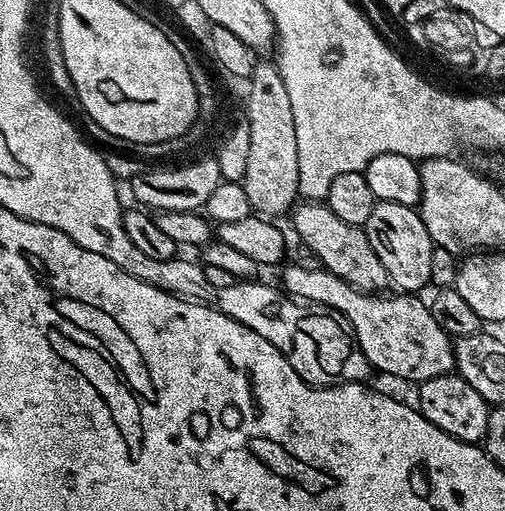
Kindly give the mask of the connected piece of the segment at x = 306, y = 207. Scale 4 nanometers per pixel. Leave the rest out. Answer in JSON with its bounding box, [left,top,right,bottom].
[290,201,389,293]

